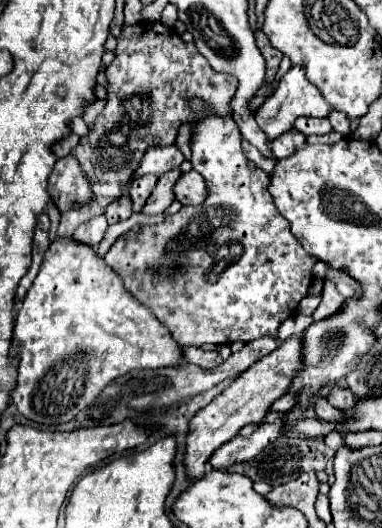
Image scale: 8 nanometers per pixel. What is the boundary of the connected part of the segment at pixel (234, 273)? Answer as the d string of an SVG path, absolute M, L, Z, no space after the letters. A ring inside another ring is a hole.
M207 114L199 116L193 122L193 132L191 132L191 160L193 168L207 180L207 190L211 194L219 194L219 208L229 208L229 212L237 212L239 218L243 218L243 228L241 228L241 238L237 238L243 244L243 254L231 262L223 270L221 278L211 278L211 248L219 244L219 238L215 232L211 232L205 238L207 246L195 246L191 240L191 246L181 246L179 236L187 234L187 224L193 220L193 208L181 208L175 216L165 218L163 224L157 226L143 226L141 232L127 232L117 238L117 242L109 248L105 254L105 264L113 268L119 278L123 280L123 286L143 304L147 306L155 318L167 326L173 334L173 338L181 346L201 346L205 342L211 344L231 344L231 342L251 342L259 336L273 336L277 338L277 328L279 324L293 316L297 312L299 302L307 296L307 288L311 284L311 268L317 262L313 256L309 256L303 246L299 246L299 240L291 234L289 222L279 214L279 210L273 204L273 198L267 190L269 186L269 176L259 170L259 168L249 168L247 158L241 150L241 140L243 136L239 134L239 128L235 126L235 120L231 116L217 116L217 114ZM175 256L181 260L181 266L167 266L167 258ZM191 258L201 258L199 264L191 264Z

